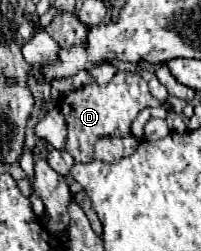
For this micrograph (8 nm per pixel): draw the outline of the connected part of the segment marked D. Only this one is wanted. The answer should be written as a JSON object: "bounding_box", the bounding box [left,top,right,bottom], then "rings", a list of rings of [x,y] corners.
{"bounding_box":[59,72,161,164],"rings":[[[117,72],[117,76],[105,86],[89,84],[89,86],[83,86],[83,88],[63,96],[59,106],[61,106],[61,112],[65,114],[67,128],[69,128],[65,150],[77,162],[87,164],[93,160],[95,140],[99,140],[103,136],[119,136],[119,138],[129,136],[131,134],[131,122],[135,120],[139,110],[143,110],[147,106],[161,106],[161,102],[149,94],[147,82],[139,74]]]}

